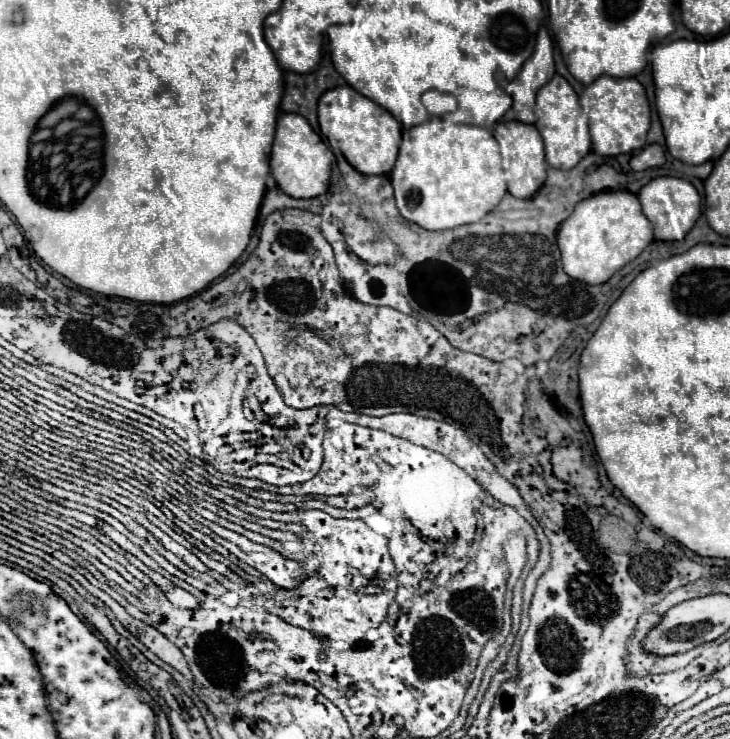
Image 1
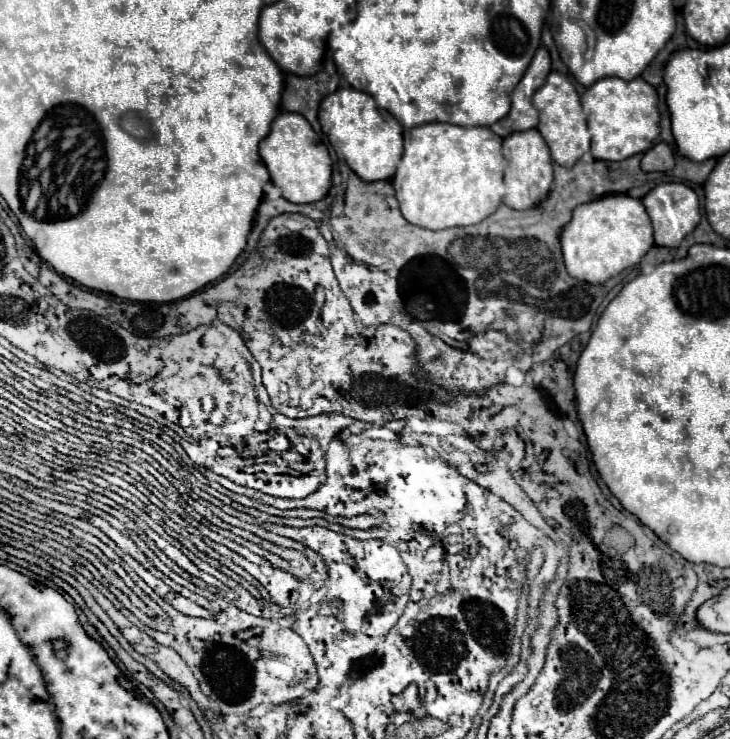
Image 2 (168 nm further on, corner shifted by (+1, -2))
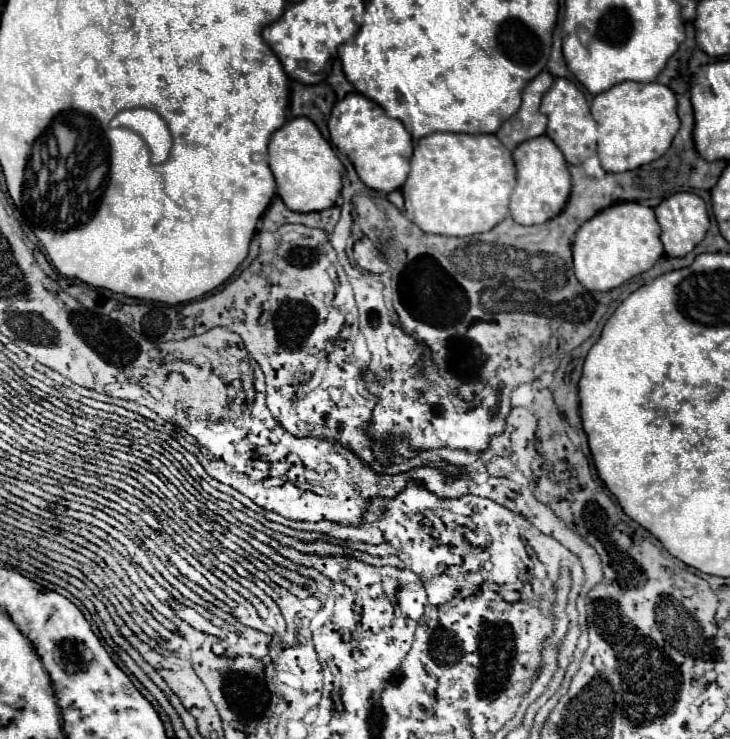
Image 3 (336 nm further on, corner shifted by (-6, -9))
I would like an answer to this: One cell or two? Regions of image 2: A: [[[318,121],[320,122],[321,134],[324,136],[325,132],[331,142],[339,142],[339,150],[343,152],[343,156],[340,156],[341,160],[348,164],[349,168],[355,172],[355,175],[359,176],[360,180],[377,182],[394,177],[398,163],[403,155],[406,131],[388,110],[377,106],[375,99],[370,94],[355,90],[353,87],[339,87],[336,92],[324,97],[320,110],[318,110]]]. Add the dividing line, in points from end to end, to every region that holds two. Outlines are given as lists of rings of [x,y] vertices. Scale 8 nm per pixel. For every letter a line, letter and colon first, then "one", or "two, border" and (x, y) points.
A: one

